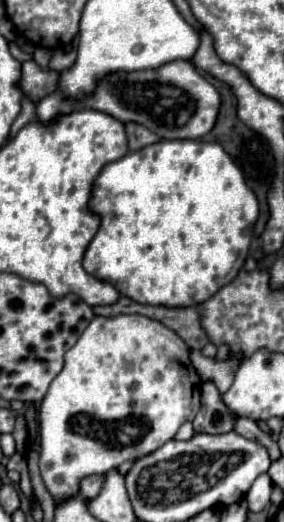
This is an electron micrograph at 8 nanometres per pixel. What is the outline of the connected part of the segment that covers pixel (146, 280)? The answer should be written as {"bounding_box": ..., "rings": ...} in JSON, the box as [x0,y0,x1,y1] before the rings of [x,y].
{"bounding_box":[85,140,259,308],"rings":[[[159,140],[105,164],[93,182],[89,210],[101,218],[101,224],[85,250],[85,272],[109,282],[119,294],[139,304],[173,308],[197,306],[237,276],[249,252],[253,226],[259,216],[259,202],[245,184],[243,172],[221,144],[201,140]]]}

